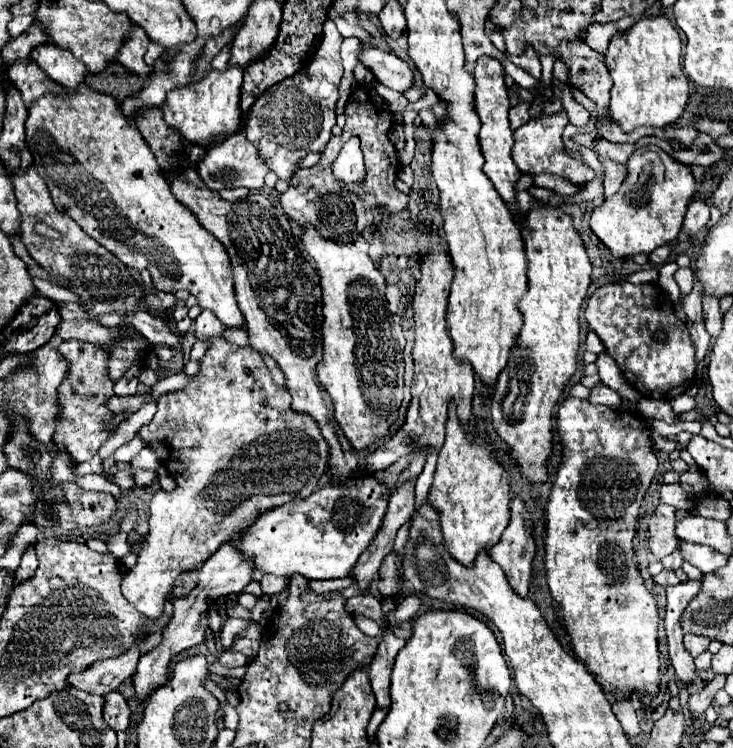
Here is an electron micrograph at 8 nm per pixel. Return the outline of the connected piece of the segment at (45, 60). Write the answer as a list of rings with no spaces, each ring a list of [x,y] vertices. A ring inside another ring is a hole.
[[[44,44],[40,48],[34,48],[32,60],[56,84],[62,84],[66,88],[76,88],[78,84],[84,82],[86,64],[82,64],[78,58],[74,58],[72,52],[58,48],[56,44]]]

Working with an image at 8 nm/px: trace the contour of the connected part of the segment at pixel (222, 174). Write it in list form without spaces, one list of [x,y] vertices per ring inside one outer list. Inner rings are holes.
[[[240,132],[226,138],[222,144],[216,144],[216,146],[208,148],[206,156],[202,160],[198,160],[196,170],[202,178],[202,182],[214,192],[218,192],[222,188],[234,188],[234,186],[246,186],[250,190],[252,188],[262,188],[264,186],[264,176],[268,174],[266,164],[258,156],[258,148],[250,146],[250,142]]]

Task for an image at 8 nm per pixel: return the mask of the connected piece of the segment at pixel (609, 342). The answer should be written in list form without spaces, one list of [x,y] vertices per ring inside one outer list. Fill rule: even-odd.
[[[606,284],[598,288],[588,300],[586,320],[590,328],[602,338],[606,352],[616,360],[620,372],[632,388],[642,396],[654,400],[672,400],[694,384],[696,348],[690,340],[690,332],[674,316],[672,302],[656,284]],[[664,330],[666,340],[656,342],[654,334]]]

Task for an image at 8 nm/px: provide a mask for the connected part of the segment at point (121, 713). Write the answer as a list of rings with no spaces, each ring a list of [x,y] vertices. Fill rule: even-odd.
[[[110,692],[104,696],[104,720],[106,724],[116,730],[116,732],[124,732],[128,728],[130,722],[130,708],[128,702],[122,698],[120,692]]]

